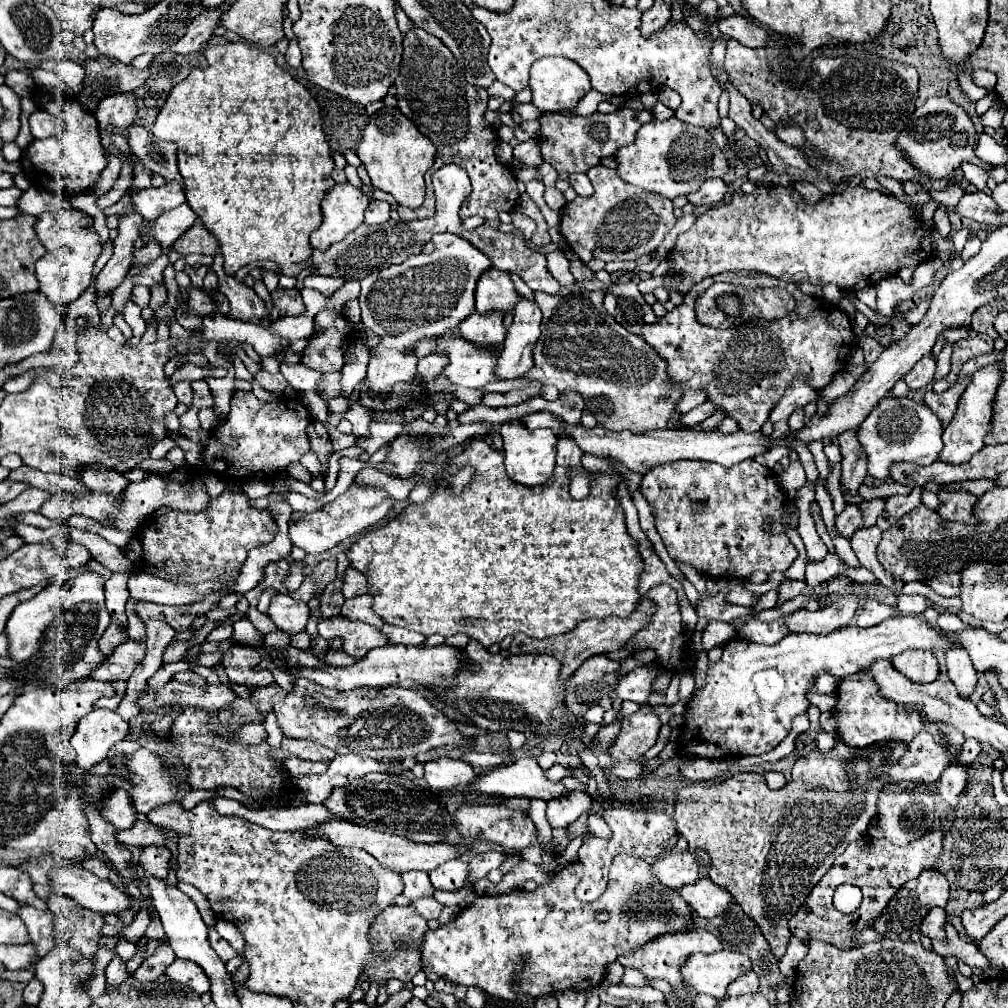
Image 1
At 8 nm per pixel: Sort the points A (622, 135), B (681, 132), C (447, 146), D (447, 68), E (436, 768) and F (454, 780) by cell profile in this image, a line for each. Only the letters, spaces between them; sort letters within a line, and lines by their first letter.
A
B
C D
E F

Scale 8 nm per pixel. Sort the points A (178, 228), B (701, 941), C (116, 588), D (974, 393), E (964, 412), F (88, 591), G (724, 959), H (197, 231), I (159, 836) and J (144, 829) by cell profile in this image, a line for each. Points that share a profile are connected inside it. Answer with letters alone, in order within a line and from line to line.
A
B
C
D E
F
G
H
I J

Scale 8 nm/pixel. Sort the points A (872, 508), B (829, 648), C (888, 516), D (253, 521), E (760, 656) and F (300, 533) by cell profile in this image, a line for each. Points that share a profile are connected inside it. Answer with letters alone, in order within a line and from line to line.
A
B E
C
D
F

